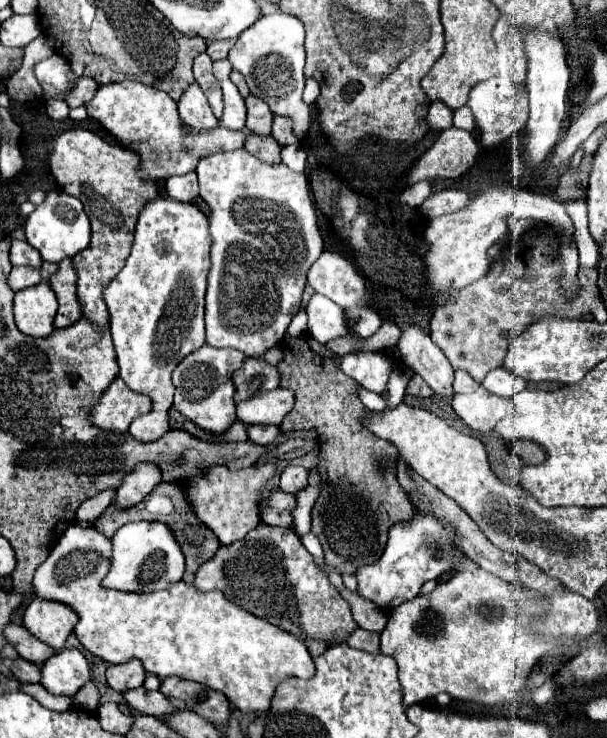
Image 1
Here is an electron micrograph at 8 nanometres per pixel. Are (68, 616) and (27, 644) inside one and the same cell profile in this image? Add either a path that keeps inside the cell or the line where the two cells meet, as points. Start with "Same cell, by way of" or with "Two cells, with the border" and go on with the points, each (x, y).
Two cells, with the border (23, 626), (35, 635), (37, 639), (46, 643), (46, 646), (55, 648), (58, 652)

